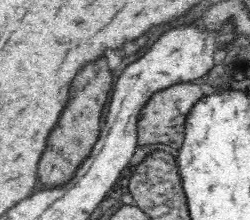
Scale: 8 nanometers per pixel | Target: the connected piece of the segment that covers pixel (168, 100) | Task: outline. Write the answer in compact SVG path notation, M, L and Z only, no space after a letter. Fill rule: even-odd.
M191 82L172 85L149 97L146 105L141 109L137 123L137 142L140 145L166 143L173 145L174 149L180 149L185 137L186 113L192 109L200 97L204 97L202 89Z

